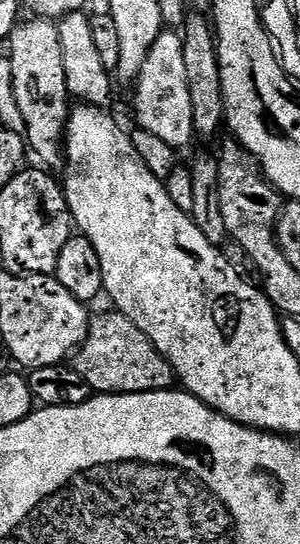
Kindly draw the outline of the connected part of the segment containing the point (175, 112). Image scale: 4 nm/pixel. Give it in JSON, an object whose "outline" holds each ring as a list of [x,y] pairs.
{"outline":[[[170,28],[163,29],[148,52],[148,60],[140,72],[134,92],[134,114],[141,129],[152,132],[152,136],[160,136],[164,144],[175,148],[195,141],[192,92],[188,92],[188,68],[184,68],[181,33]]]}

